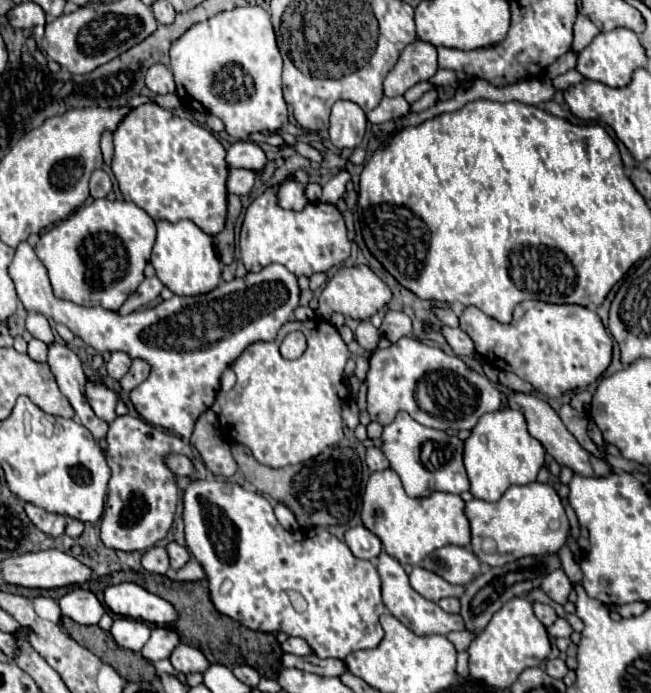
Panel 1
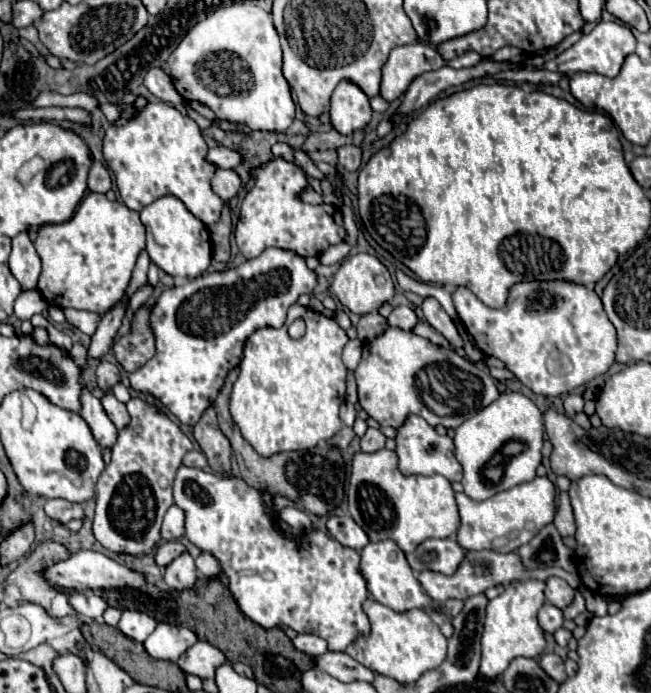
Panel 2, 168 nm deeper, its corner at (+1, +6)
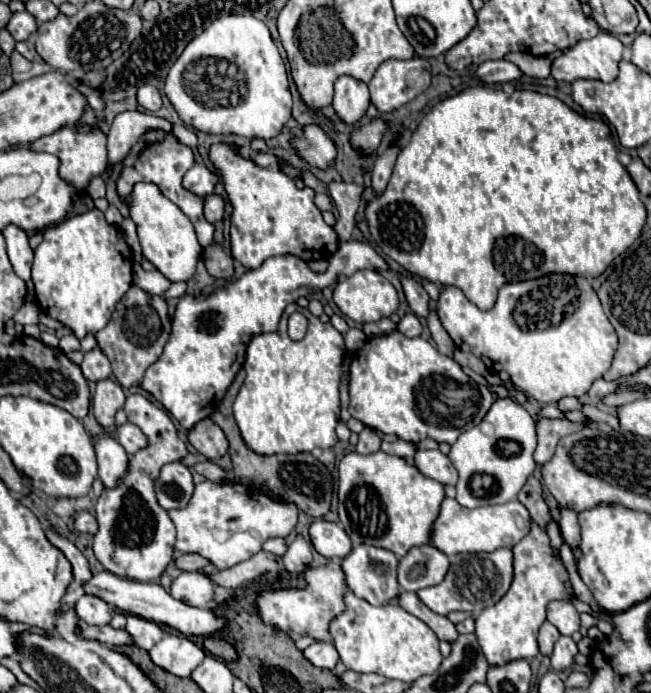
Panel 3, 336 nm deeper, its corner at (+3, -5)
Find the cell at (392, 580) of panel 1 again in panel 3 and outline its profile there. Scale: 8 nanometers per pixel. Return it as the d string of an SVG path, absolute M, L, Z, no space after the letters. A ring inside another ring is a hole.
M360 545L342 561L342 569L346 573L346 583L352 589L352 593L360 599L366 599L372 605L386 605L390 601L396 601L400 595L400 591L398 591L400 585L396 579L398 557L392 551Z

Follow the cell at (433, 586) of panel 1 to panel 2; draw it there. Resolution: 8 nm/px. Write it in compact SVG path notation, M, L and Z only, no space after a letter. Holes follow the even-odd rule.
M482 550L482 552L466 552L462 564L458 566L458 570L452 576L444 576L438 572L420 572L418 574L418 582L422 584L424 592L438 604L444 604L450 598L458 598L458 600L466 600L470 596L476 596L478 592L484 592L492 586L506 586L512 580L528 580L528 578L536 578L536 580L546 580L548 576L558 576L560 572L556 568L548 568L548 570L538 570L538 572L526 572L526 568L522 568L522 560L518 560L516 552L494 552L494 550Z

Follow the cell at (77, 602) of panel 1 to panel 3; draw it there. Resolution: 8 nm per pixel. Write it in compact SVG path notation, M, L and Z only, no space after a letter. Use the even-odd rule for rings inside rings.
M84 595L76 601L76 615L80 621L88 625L108 625L112 619L112 609L102 601L92 595Z

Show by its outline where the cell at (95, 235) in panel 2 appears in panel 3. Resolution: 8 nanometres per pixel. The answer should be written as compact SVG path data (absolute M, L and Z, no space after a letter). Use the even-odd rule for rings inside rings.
M92 209L82 215L68 217L66 221L46 229L44 241L34 251L32 281L36 287L36 299L42 311L52 319L70 327L78 339L82 339L86 333L100 331L102 327L106 327L108 319L112 317L116 303L124 297L124 293L132 285L132 255L122 229L110 225L104 219L104 213L100 209Z

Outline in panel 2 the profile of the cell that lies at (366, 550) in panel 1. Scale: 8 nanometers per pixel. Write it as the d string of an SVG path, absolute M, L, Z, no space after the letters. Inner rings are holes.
M330 516L326 522L328 534L342 546L362 550L368 544L368 536L350 516Z

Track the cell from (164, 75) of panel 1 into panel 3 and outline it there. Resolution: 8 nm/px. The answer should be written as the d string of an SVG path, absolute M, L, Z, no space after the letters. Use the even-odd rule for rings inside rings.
M144 85L144 87L140 87L140 91L138 91L138 103L140 103L146 111L154 113L154 111L158 111L158 109L162 107L162 95L160 95L160 91L158 91L154 85Z

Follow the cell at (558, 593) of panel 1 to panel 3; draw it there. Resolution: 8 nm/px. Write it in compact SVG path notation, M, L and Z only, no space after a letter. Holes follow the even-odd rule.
M558 599L548 603L548 621L562 633L562 635L572 635L574 631L580 629L580 617L578 611L570 601Z

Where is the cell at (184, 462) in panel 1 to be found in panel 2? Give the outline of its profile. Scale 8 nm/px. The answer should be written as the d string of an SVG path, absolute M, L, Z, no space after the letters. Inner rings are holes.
M192 450L192 452L188 452L188 454L184 456L182 464L184 464L184 466L194 466L194 468L206 468L206 466L208 466L208 460L206 460L206 456L204 456L202 452Z

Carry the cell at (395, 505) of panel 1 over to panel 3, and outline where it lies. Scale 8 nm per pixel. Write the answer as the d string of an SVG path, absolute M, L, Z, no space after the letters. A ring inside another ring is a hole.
M352 451L340 461L338 513L344 531L354 545L366 543L388 549L396 557L404 557L412 547L432 541L442 501L444 485L420 475L416 467L400 457L384 451L378 451L376 455L360 455Z

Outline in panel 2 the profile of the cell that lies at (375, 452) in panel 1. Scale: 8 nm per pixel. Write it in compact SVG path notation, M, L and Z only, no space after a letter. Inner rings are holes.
M368 428L366 434L360 438L362 452L376 452L376 450L384 448L384 442L386 442L386 436L376 428Z

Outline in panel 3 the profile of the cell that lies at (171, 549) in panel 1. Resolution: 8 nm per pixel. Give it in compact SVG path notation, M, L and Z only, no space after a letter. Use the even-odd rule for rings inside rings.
M202 571L180 573L170 587L170 595L192 607L210 607L214 601L212 581Z

